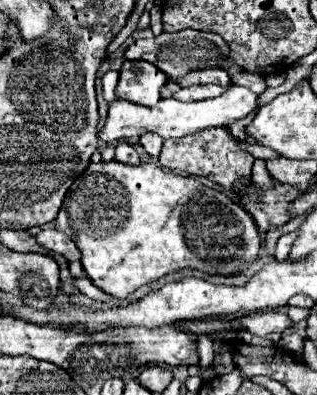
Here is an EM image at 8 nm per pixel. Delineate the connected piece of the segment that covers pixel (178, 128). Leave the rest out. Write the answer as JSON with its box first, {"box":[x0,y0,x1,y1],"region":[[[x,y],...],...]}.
{"box":[99,85,259,143],"region":[[[231,85],[227,91],[219,97],[213,99],[203,99],[203,101],[191,101],[191,103],[181,103],[177,99],[161,99],[159,105],[155,107],[143,107],[125,99],[115,99],[109,105],[109,113],[105,119],[105,127],[99,131],[99,139],[103,143],[113,141],[123,141],[129,137],[141,137],[143,133],[159,133],[161,137],[183,137],[191,133],[199,133],[211,127],[229,127],[233,121],[245,119],[249,113],[257,109],[257,99],[259,95],[249,91],[247,87]]]}

